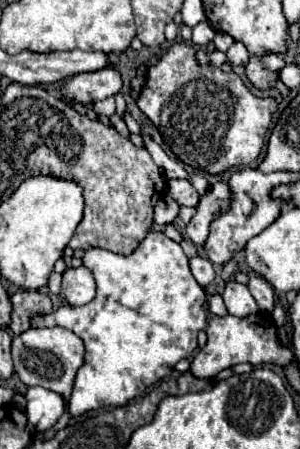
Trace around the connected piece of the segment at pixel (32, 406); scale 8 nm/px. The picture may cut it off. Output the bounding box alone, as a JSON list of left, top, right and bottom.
[25,387,65,433]

